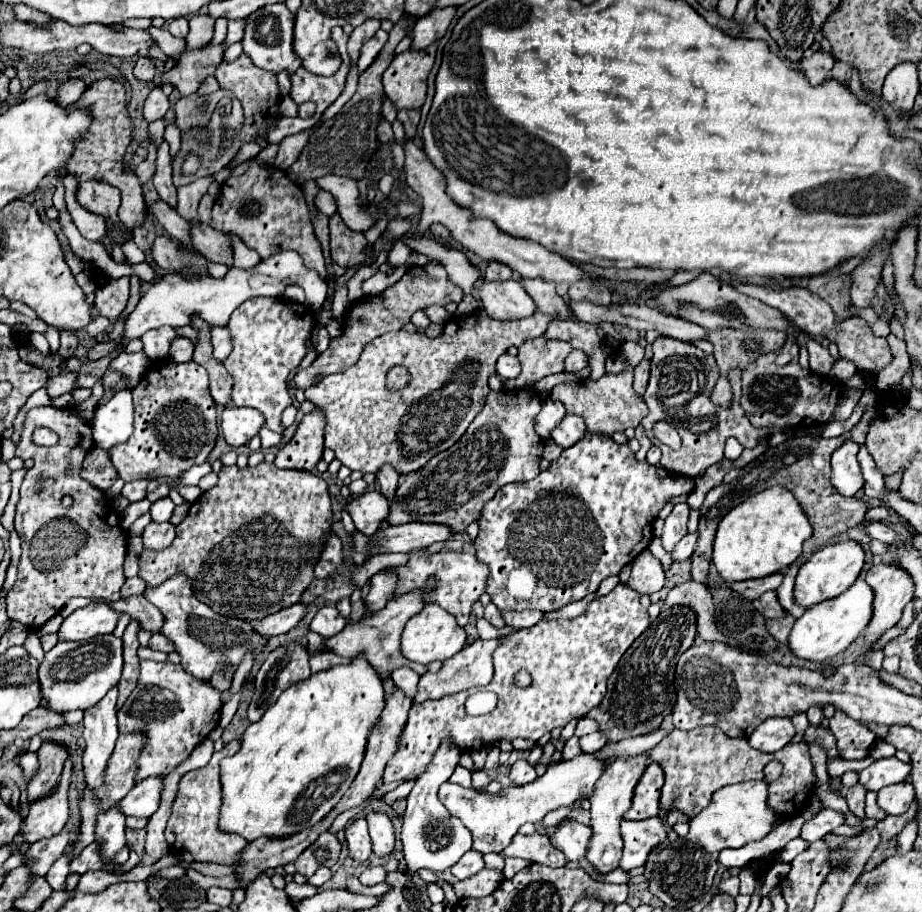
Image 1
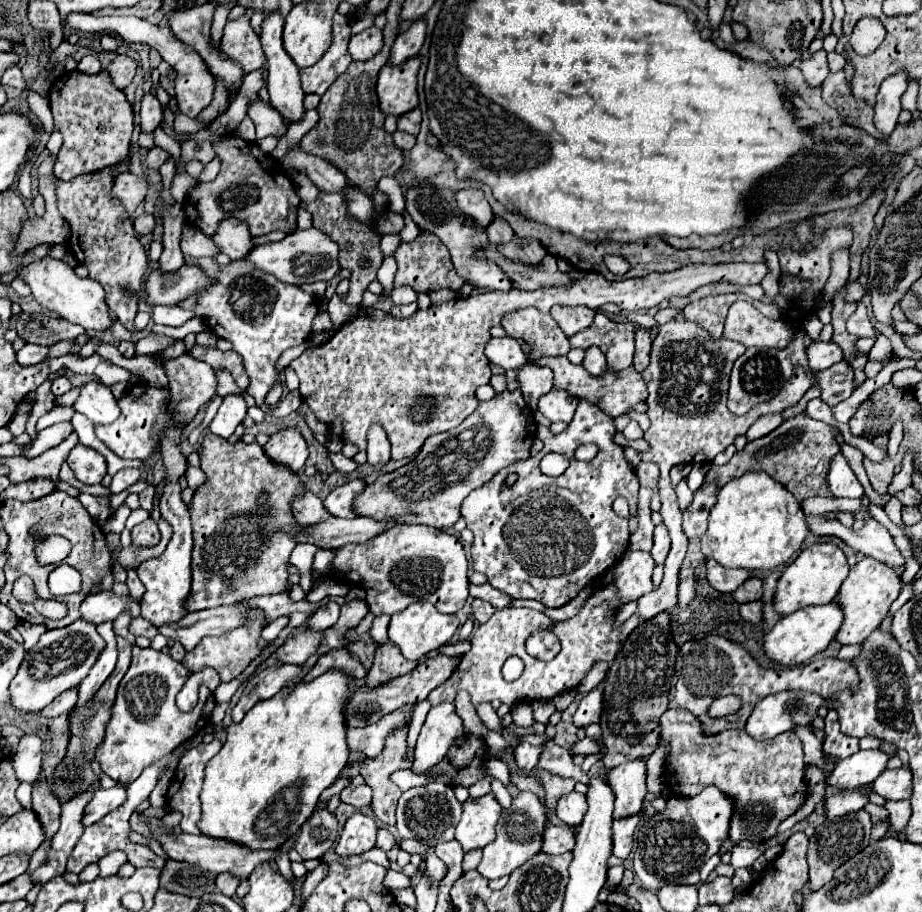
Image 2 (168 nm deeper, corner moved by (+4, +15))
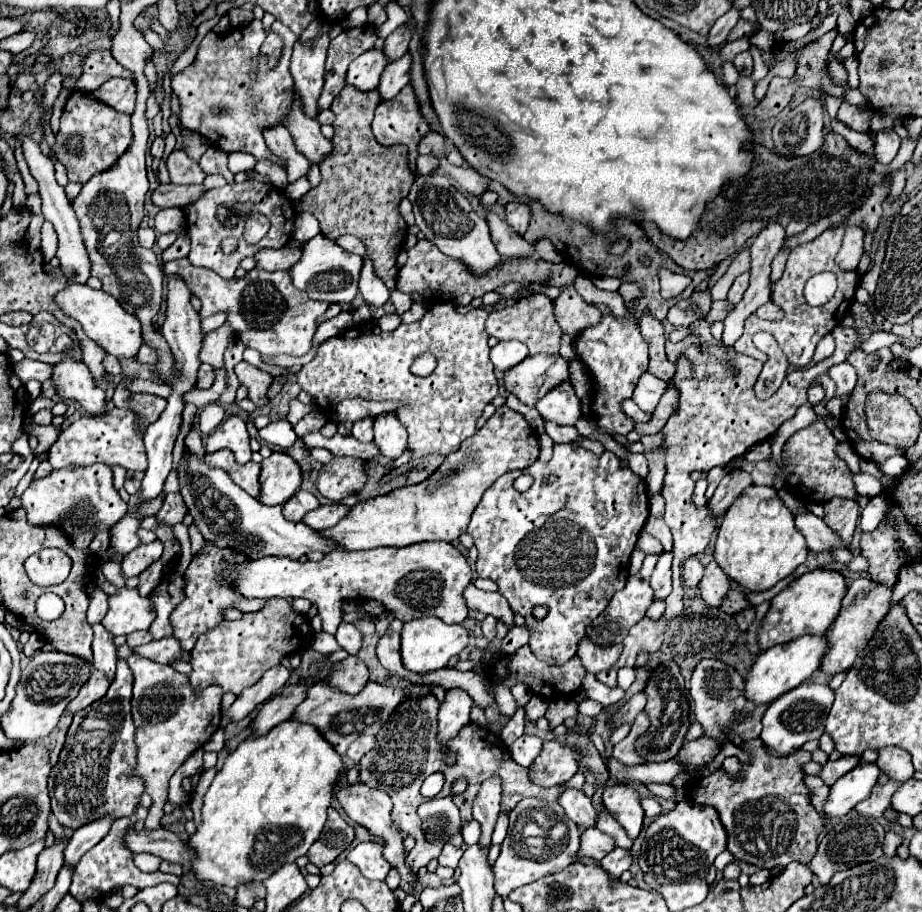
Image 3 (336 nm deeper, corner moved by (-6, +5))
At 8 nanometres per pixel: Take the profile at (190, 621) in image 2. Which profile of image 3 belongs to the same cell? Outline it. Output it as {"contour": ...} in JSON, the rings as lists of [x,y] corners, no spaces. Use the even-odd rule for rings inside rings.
{"contour":[[[162,638],[162,640],[154,640],[150,644],[144,644],[144,646],[138,646],[134,648],[136,654],[144,656],[144,658],[150,658],[158,664],[168,664],[172,662],[174,658],[180,658],[180,660],[188,660],[190,654],[180,654],[180,642],[176,642],[176,638]]]}

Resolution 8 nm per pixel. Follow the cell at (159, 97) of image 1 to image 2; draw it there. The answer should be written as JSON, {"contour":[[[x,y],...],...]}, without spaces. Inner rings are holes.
{"contour":[[[144,94],[142,98],[142,108],[140,108],[140,128],[144,134],[154,132],[160,126],[162,120],[162,108],[158,98],[154,98],[152,94]]]}

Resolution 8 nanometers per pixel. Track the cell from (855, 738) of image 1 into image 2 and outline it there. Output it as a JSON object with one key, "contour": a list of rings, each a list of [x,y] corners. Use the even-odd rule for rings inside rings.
{"contour":[[[834,710],[828,712],[824,722],[826,722],[826,726],[824,726],[824,732],[826,732],[824,754],[832,756],[836,760],[842,760],[842,758],[848,758],[850,754],[856,754],[860,750],[856,738],[842,736],[842,732],[838,732],[838,718],[834,716]]]}

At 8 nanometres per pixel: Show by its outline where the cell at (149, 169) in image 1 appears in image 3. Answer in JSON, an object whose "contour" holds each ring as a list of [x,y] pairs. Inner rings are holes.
{"contour":[[[174,150],[168,156],[168,172],[174,184],[202,184],[206,174],[200,170],[198,162],[190,160],[184,150]]]}

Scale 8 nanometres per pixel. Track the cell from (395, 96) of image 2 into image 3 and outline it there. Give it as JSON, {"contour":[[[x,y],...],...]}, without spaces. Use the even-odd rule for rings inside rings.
{"contour":[[[404,86],[400,94],[390,102],[380,102],[372,122],[372,132],[376,140],[384,146],[404,144],[409,153],[408,166],[413,173],[416,169],[418,144],[420,138],[428,132],[428,122],[420,114],[418,98],[412,86]]]}

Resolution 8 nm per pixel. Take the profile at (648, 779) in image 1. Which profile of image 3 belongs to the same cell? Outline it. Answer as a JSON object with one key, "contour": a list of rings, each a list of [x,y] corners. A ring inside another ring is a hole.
{"contour":[[[612,784],[602,794],[606,810],[622,824],[626,834],[634,840],[642,830],[644,810],[640,806],[640,792],[632,784]]]}

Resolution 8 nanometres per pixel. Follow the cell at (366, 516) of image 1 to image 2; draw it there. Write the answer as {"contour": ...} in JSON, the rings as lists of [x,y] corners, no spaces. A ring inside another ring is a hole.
{"contour":[[[352,480],[344,486],[338,486],[336,490],[332,490],[326,500],[324,500],[324,508],[332,514],[332,516],[338,516],[338,518],[350,518],[354,516],[354,510],[352,510],[352,500],[354,496],[358,496],[358,492],[362,492],[366,484],[362,480]]]}

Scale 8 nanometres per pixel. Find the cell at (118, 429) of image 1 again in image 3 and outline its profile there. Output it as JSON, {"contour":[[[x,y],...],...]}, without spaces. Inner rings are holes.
{"contour":[[[66,358],[64,362],[56,364],[54,384],[58,386],[60,398],[72,398],[82,404],[82,408],[90,416],[100,416],[106,410],[106,394],[104,390],[92,380],[90,370],[84,362],[76,362]]]}

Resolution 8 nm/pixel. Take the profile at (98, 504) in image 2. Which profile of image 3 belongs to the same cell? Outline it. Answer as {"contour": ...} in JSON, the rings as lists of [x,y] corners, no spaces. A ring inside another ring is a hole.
{"contour":[[[128,472],[126,484],[124,484],[124,488],[128,490],[128,494],[136,494],[140,490],[142,478],[144,478],[144,472]]]}

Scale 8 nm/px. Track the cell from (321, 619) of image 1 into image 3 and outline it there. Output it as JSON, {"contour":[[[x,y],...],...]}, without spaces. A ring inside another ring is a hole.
{"contour":[[[342,622],[338,626],[338,632],[336,632],[336,640],[338,644],[342,646],[342,650],[346,650],[348,654],[358,654],[360,646],[362,646],[362,634],[360,630],[354,626],[354,624],[348,624],[348,622]]]}

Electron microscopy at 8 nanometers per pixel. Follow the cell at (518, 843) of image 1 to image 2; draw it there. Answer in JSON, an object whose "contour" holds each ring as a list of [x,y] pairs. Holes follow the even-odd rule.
{"contour":[[[546,826],[544,832],[544,844],[542,844],[542,852],[546,854],[566,854],[572,852],[576,844],[576,828],[572,826]]]}

